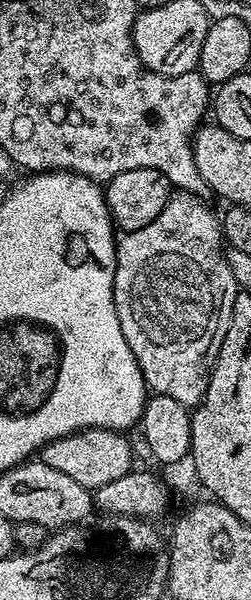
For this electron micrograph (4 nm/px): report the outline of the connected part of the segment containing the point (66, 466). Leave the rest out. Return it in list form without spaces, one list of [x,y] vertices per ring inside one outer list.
[[[80,429],[78,433],[55,439],[40,450],[39,460],[47,463],[47,467],[55,467],[55,471],[63,471],[63,475],[90,491],[127,475],[135,465],[128,436],[116,429]]]

